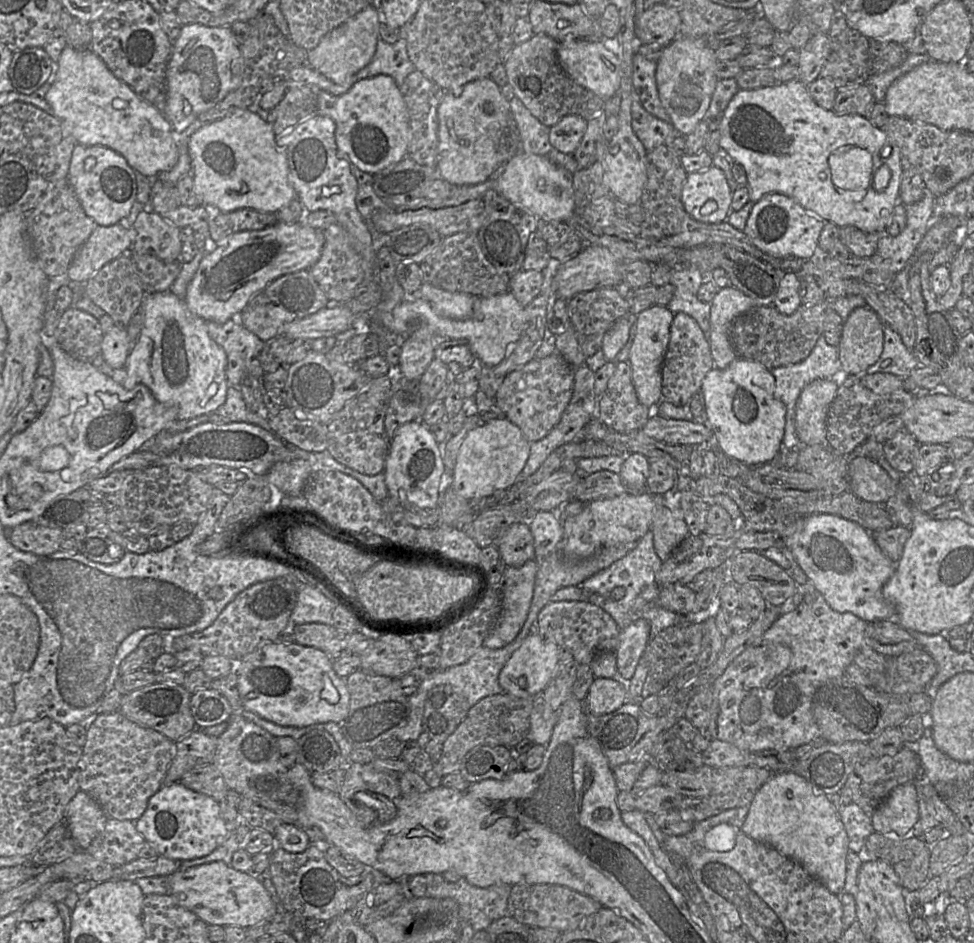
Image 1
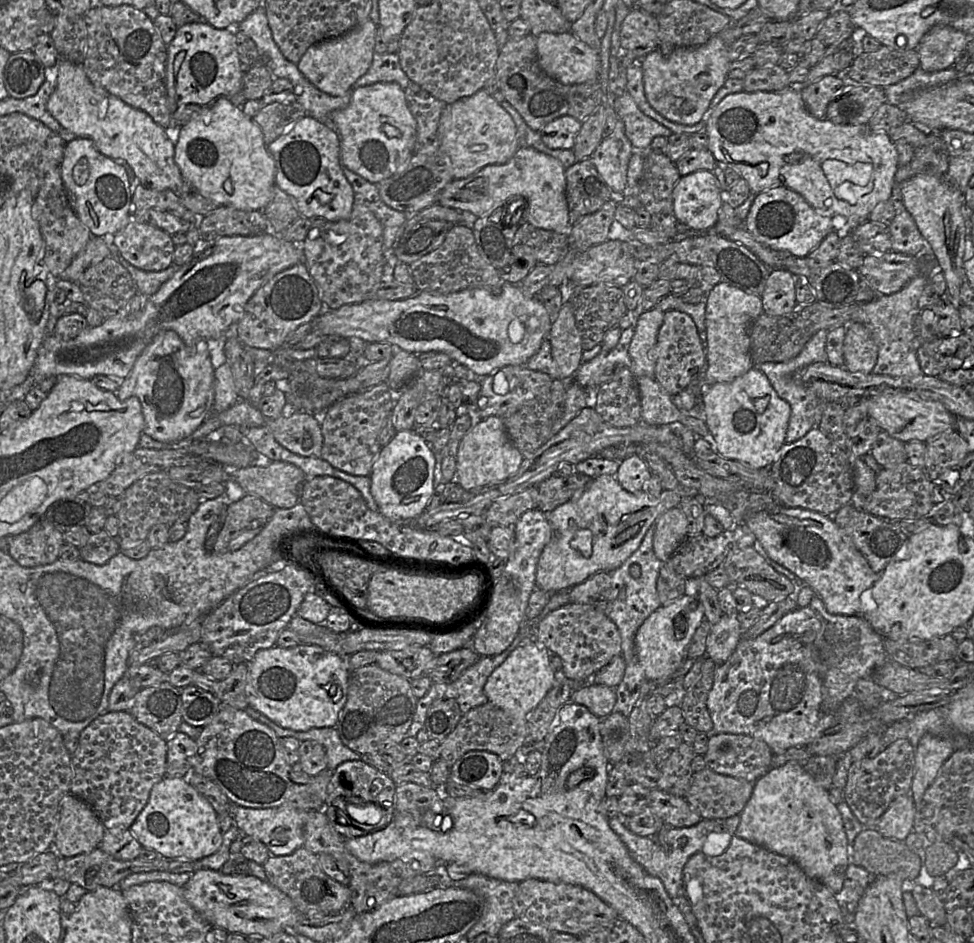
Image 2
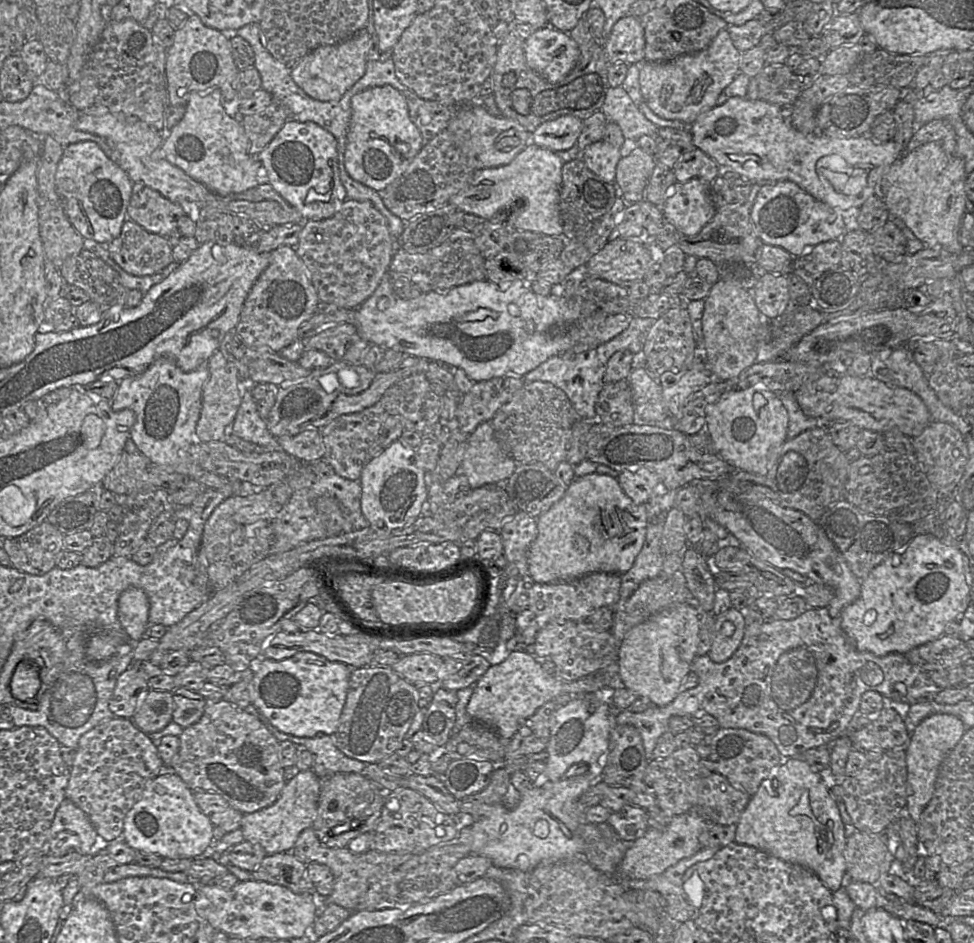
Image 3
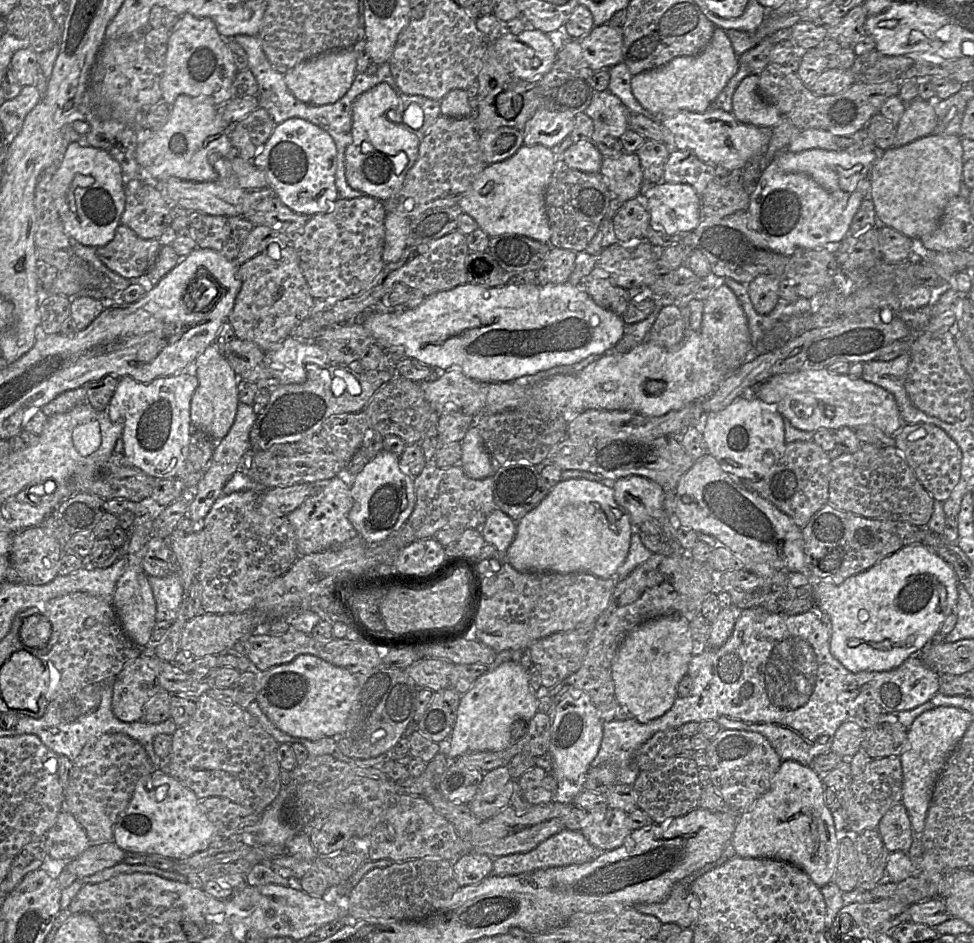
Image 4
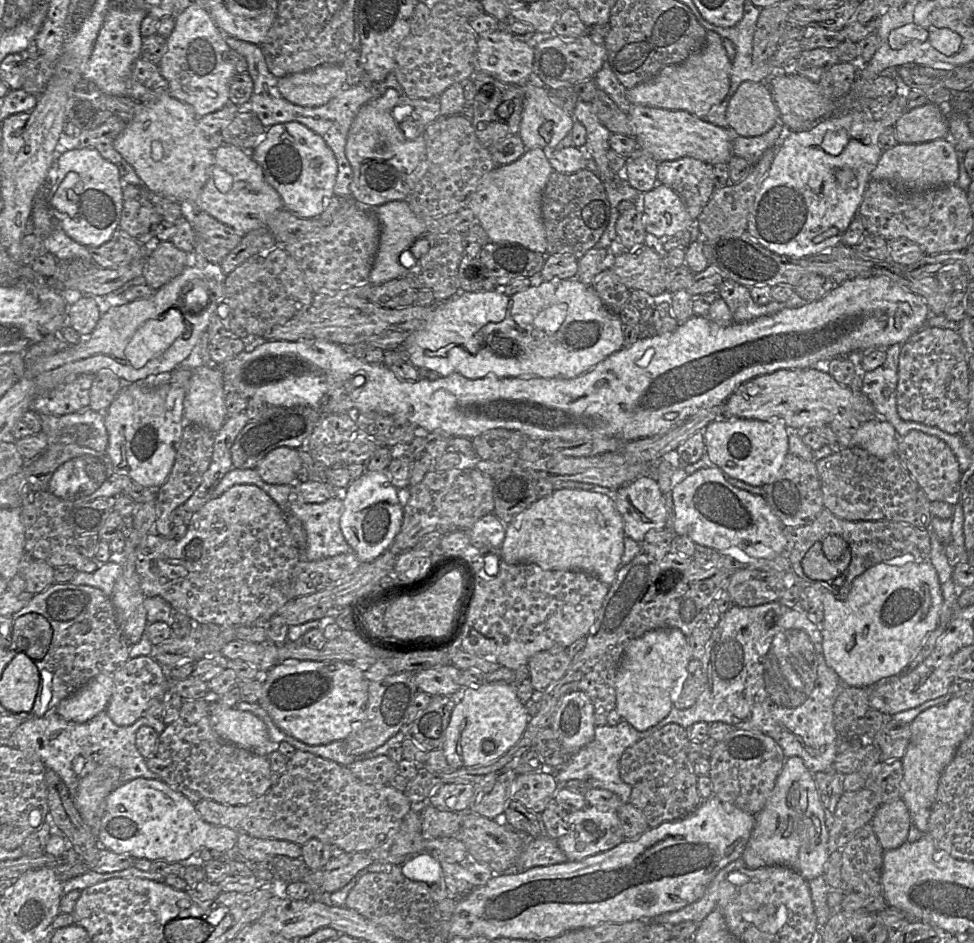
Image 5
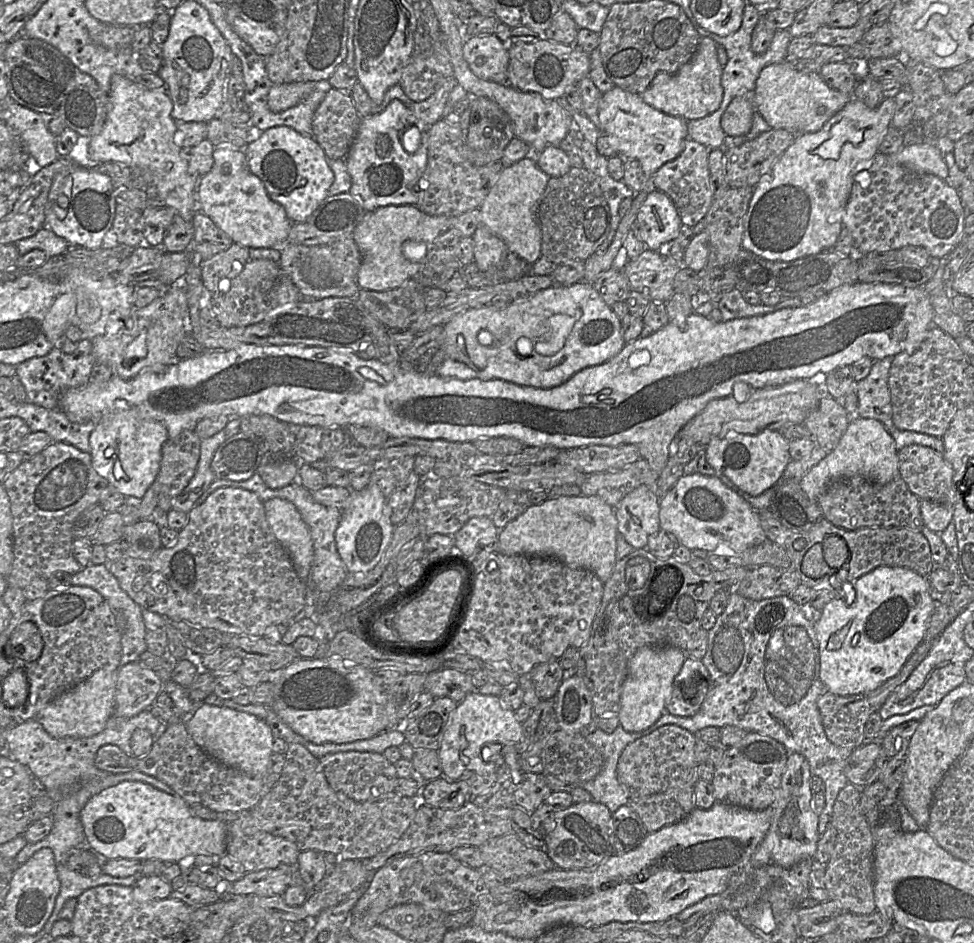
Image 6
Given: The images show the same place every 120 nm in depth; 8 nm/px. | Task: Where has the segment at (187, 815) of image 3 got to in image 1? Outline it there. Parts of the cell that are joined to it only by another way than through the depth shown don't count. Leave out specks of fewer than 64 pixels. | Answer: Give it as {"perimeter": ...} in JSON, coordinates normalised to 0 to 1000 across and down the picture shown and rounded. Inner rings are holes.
{"perimeter":[[[182,829],[160,840],[148,863],[139,872],[141,881],[158,896],[165,908],[188,913],[209,909],[226,897],[234,887],[226,852],[216,844],[198,839]]]}

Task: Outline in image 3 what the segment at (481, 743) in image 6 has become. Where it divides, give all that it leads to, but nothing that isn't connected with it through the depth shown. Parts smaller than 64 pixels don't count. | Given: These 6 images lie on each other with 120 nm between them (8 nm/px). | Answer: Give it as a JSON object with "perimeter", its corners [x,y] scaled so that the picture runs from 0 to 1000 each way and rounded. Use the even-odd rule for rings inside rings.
{"perimeter":[[[527,690],[515,703],[503,706],[486,727],[479,757],[486,765],[507,773],[513,782],[524,785],[536,767],[561,744],[577,736],[610,736],[619,730],[619,718],[610,714],[580,723],[569,716],[563,716],[542,692]]]}

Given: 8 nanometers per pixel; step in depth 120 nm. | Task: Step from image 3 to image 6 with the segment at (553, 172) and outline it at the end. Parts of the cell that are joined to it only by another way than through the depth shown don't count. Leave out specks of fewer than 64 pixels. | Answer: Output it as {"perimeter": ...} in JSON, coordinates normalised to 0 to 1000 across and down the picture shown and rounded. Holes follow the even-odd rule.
{"perimeter":[[[539,166],[516,178],[493,220],[494,236],[518,258],[523,267],[544,281],[556,270],[552,224],[564,190],[549,169]]]}

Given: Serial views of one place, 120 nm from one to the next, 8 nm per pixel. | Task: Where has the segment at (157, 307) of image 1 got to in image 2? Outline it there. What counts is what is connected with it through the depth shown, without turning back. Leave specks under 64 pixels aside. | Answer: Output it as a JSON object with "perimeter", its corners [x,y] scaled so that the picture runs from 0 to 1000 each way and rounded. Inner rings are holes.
{"perimeter":[[[168,350],[163,352],[142,378],[133,396],[130,400],[126,402],[124,408],[119,415],[119,420],[124,425],[127,425],[134,420],[139,420],[143,423],[146,432],[146,438],[148,441],[148,460],[167,470],[180,470],[196,461],[204,453],[204,451],[208,446],[210,446],[217,440],[217,438],[219,438],[221,391],[217,385],[217,378],[214,370],[214,365],[215,364],[213,362],[203,362],[200,366],[200,370],[195,370],[193,367],[190,366],[190,364],[180,351]]]}

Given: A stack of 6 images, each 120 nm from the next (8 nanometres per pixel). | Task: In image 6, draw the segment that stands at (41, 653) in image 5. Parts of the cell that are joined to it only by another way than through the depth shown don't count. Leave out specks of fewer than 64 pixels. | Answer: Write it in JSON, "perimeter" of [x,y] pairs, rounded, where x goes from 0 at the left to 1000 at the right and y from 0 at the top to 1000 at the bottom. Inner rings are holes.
{"perimeter":[[[27,659],[14,667],[4,689],[6,696],[34,702],[42,696],[44,684],[38,664],[32,659]]]}

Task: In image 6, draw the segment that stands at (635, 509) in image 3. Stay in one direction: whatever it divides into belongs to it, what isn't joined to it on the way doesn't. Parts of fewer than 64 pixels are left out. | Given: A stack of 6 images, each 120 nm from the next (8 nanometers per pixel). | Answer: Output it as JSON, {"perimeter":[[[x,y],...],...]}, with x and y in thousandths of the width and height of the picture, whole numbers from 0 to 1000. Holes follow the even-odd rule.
{"perimeter":[[[574,526],[562,529],[553,536],[545,536],[537,545],[523,554],[516,561],[511,561],[510,577],[514,587],[571,593],[586,603],[605,604],[620,619],[626,613],[633,596],[633,556],[630,539],[613,526]]]}

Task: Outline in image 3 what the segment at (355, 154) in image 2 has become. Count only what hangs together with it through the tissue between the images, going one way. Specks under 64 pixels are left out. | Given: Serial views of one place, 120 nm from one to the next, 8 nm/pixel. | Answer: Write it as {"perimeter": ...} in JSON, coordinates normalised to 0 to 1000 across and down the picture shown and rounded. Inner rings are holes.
{"perimeter":[[[402,91],[383,92],[360,105],[361,124],[353,163],[353,176],[364,192],[391,205],[417,181],[435,154],[427,133],[421,127],[413,99]]]}

